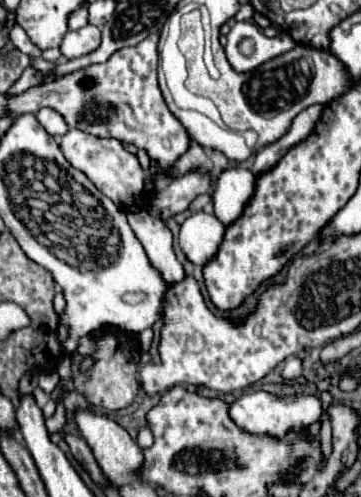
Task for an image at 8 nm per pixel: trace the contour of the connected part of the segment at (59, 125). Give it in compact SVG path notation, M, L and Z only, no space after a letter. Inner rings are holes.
M48 107L40 109L36 119L40 121L40 125L42 125L42 127L52 135L52 137L60 137L60 135L64 135L64 133L68 131L66 121L64 121L64 119L62 119L62 115L60 115L60 113L56 113L54 109L48 109Z

